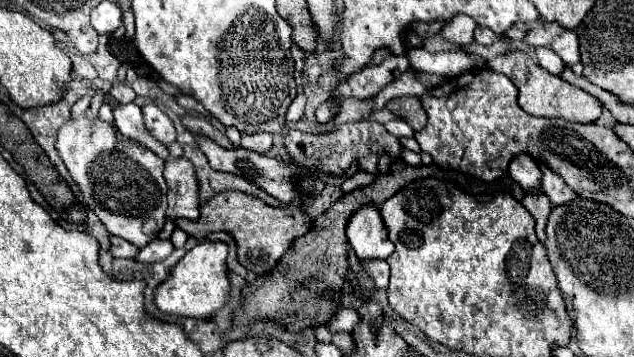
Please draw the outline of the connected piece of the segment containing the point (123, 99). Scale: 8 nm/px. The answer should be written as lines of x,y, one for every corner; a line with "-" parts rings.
115,83
113,89
111,89
111,97
119,105
125,105
125,103
131,103
135,99
135,91
129,85
125,85
125,83

